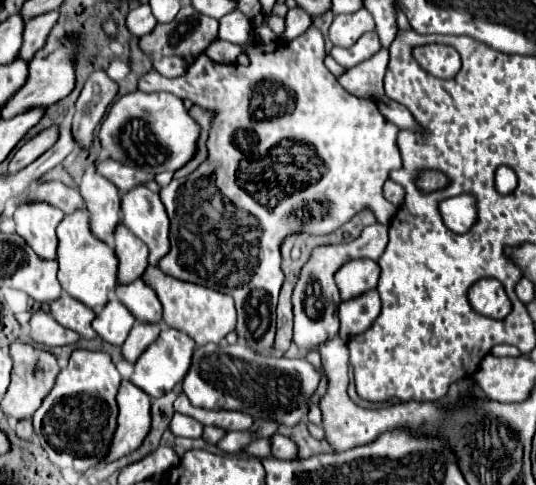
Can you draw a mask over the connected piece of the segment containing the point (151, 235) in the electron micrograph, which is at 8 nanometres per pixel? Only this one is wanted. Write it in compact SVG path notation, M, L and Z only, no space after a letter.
M135 187L123 195L121 211L125 213L123 223L149 247L149 265L157 265L169 253L169 217L161 197L147 187Z

